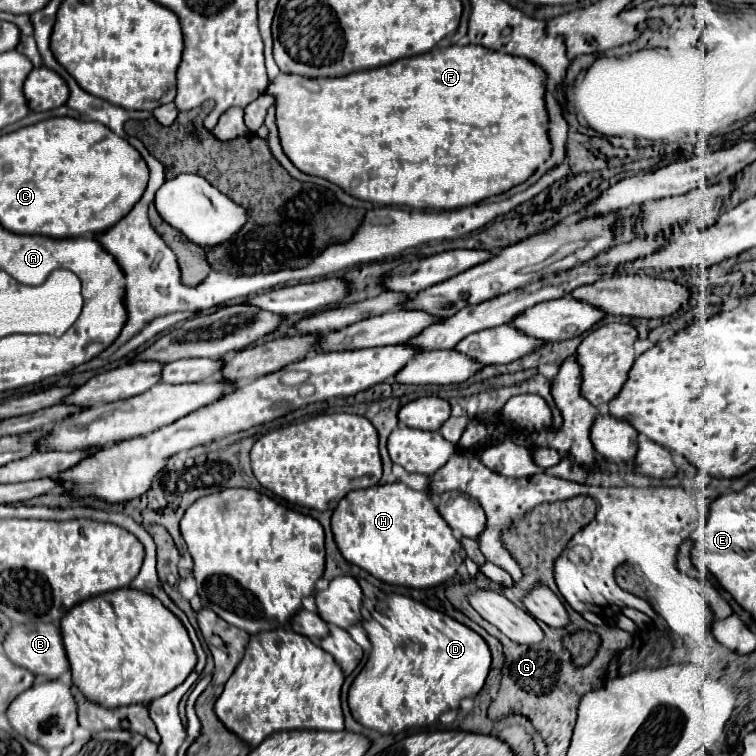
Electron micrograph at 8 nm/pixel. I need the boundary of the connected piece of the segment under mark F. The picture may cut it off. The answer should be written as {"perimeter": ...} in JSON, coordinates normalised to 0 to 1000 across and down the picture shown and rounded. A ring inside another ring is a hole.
{"perimeter":[[[593,61],[593,63],[574,63],[566,71],[550,74],[550,77],[534,77],[503,90],[492,93],[476,93],[447,103],[418,103],[407,106],[402,101],[365,101],[354,111],[354,124],[365,127],[365,164],[370,172],[373,196],[381,204],[381,209],[405,230],[426,233],[447,246],[452,246],[458,254],[476,265],[487,265],[505,272],[540,272],[550,278],[574,275],[574,278],[601,278],[624,272],[640,262],[659,259],[690,241],[696,241],[720,212],[728,206],[728,183],[725,183],[725,146],[720,138],[722,124],[722,98],[712,85],[706,85],[698,77],[677,74],[677,71],[661,71],[648,63],[638,61]]]}

